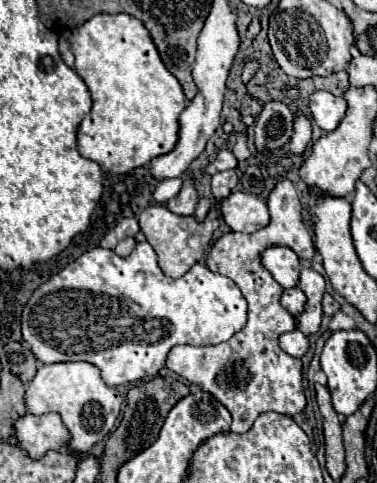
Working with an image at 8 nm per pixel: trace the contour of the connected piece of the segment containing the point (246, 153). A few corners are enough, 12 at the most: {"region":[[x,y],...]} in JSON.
{"region":[[238,133],[238,141],[232,149],[238,161],[250,157],[246,135]]}

